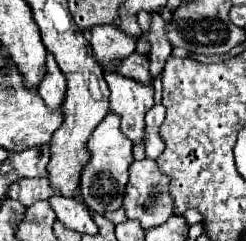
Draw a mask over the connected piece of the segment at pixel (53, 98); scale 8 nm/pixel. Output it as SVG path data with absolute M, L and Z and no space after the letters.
M49 52L47 54L47 72L37 88L37 92L43 96L43 100L49 104L49 108L57 108L57 104L63 104L63 98L65 98L65 76L63 72L59 70L53 54Z

